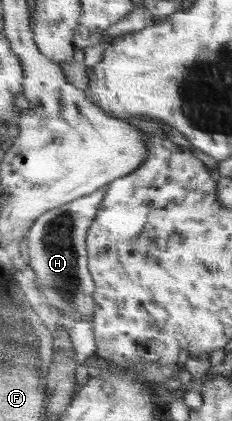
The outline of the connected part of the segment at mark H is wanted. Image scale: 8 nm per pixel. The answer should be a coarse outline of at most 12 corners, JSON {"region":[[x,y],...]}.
{"region":[[108,187],[46,212],[27,234],[42,298],[93,320],[87,236]]}

